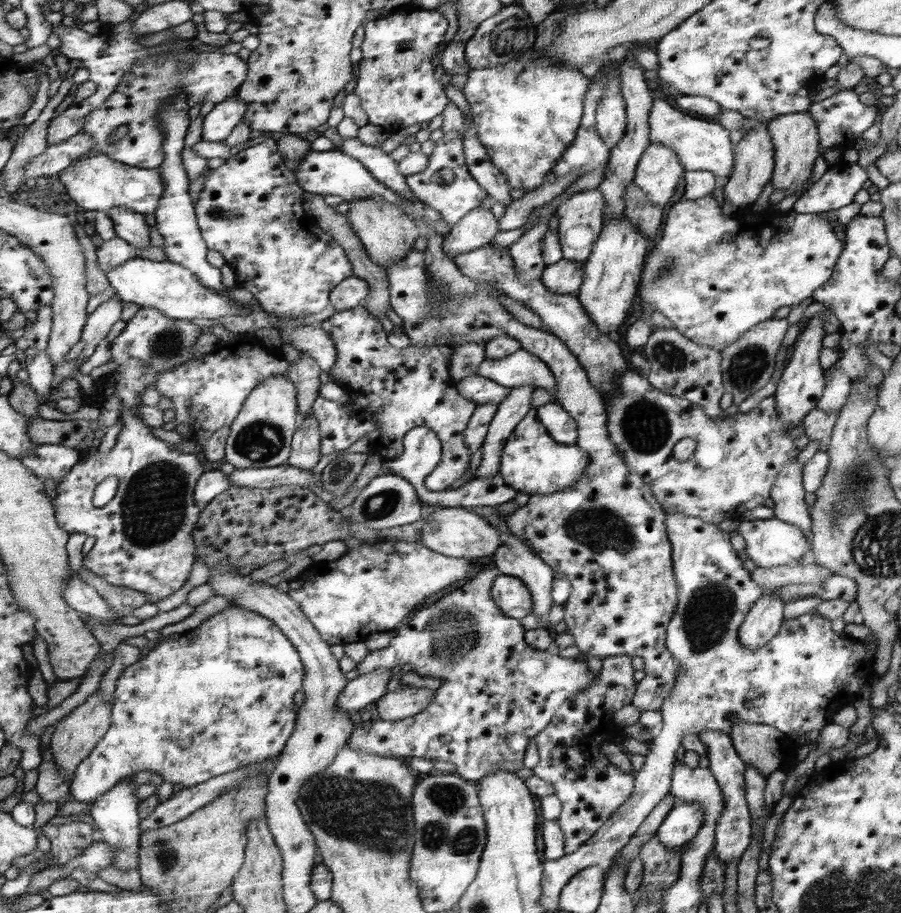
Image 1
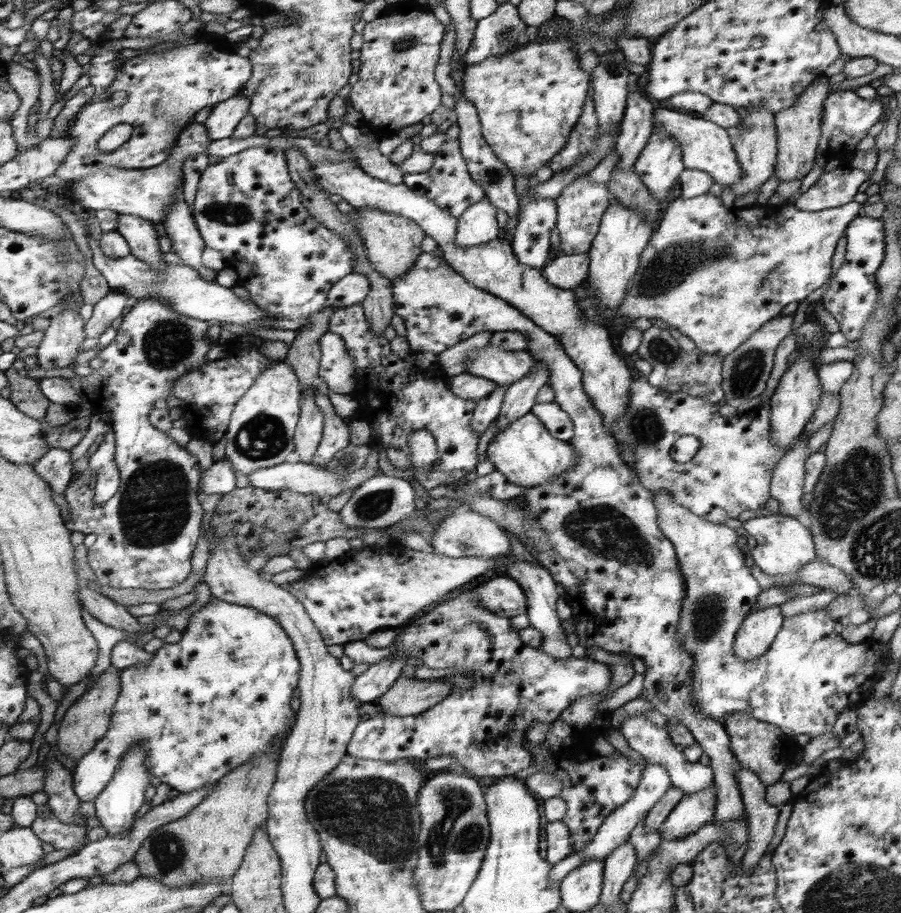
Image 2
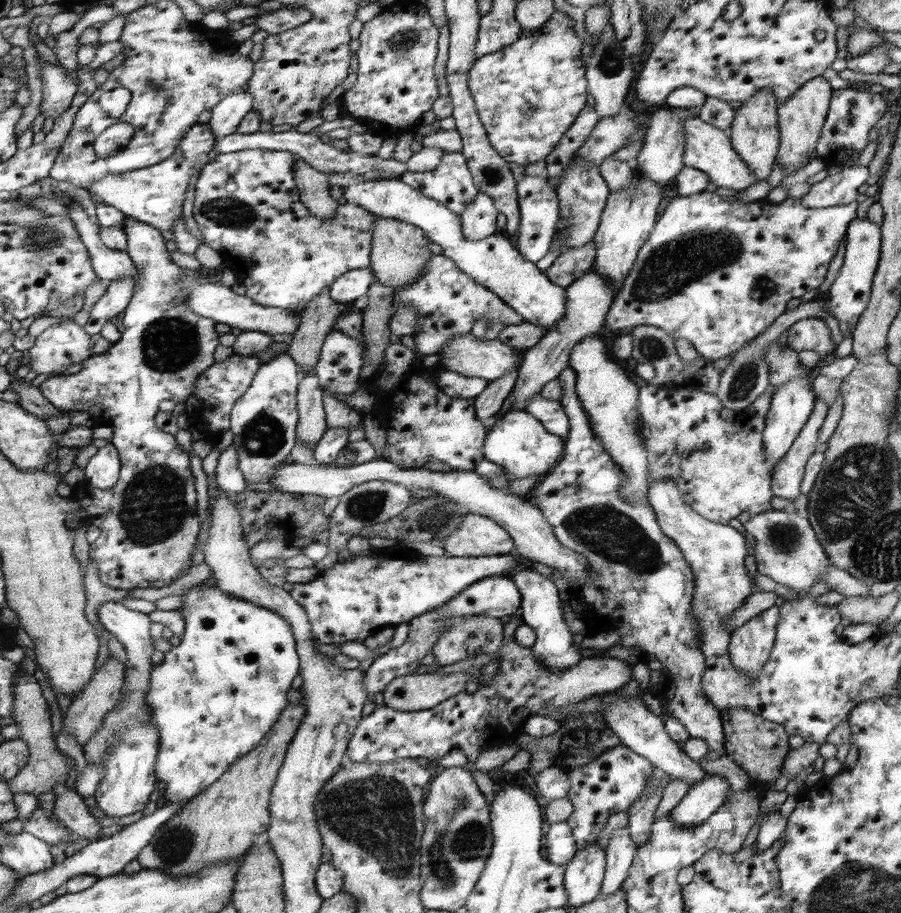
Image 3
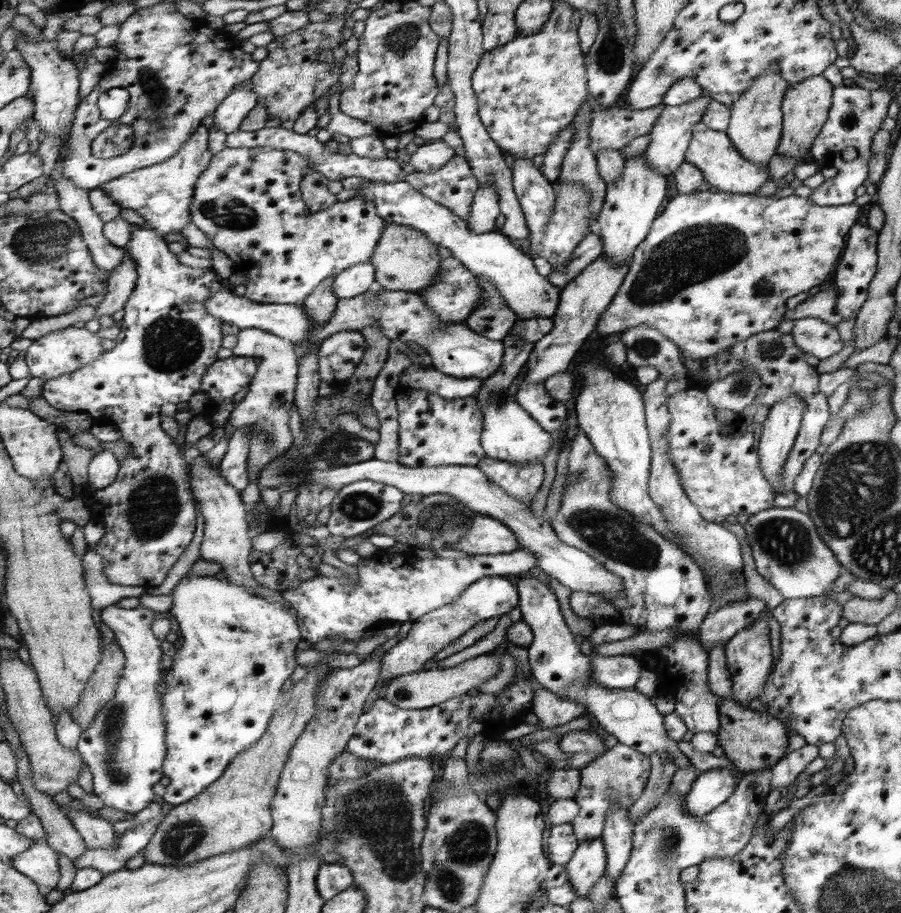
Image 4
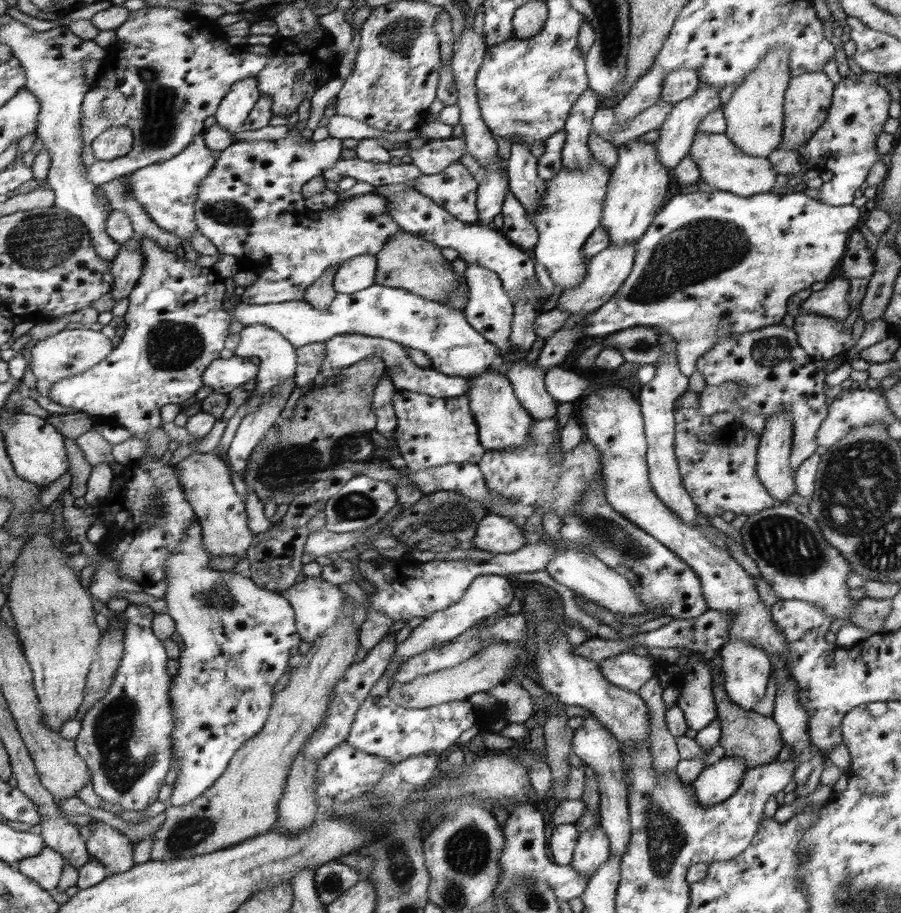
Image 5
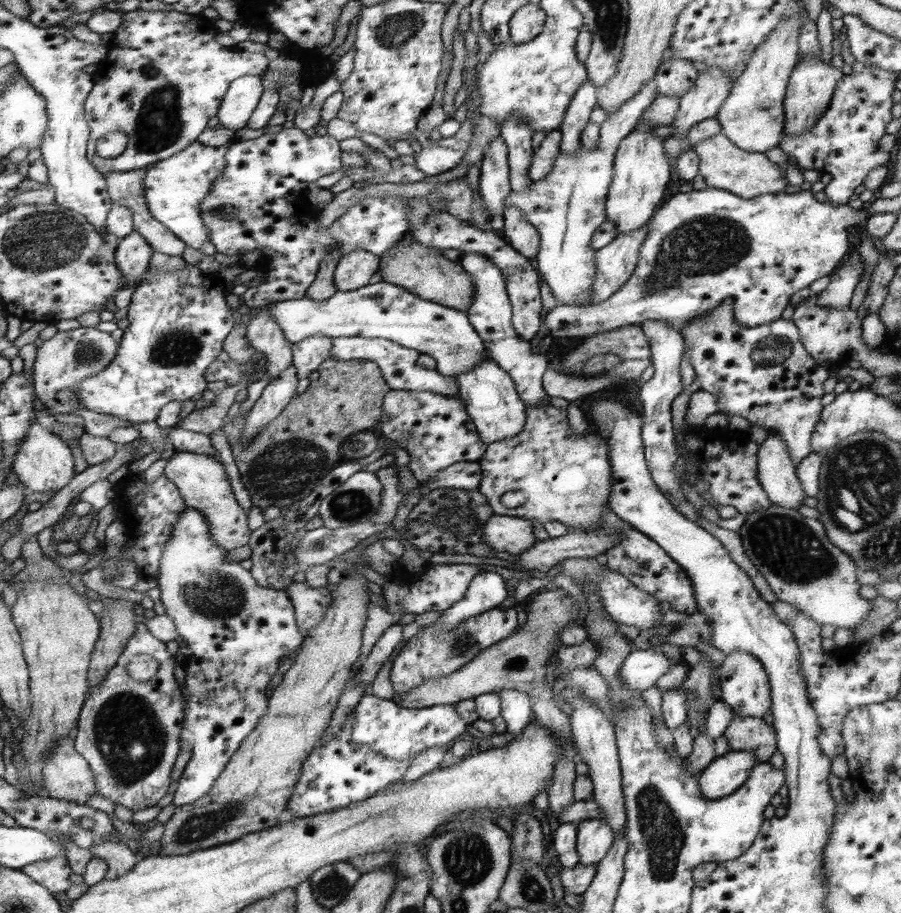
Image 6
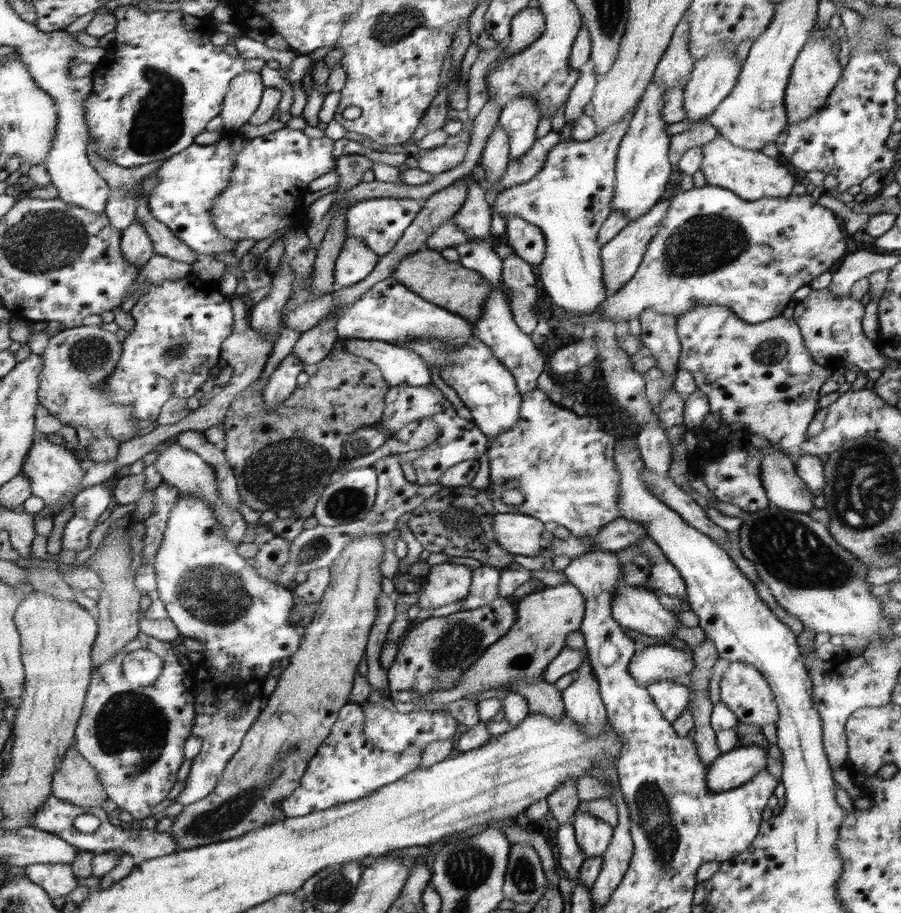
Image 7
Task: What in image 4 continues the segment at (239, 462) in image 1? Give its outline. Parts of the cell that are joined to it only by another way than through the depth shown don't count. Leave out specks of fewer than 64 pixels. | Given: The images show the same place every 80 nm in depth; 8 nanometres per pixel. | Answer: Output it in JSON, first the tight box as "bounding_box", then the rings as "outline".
{"bounding_box":[229,329,301,482],"outline":[[[244,329],[237,334],[237,343],[233,348],[236,356],[260,358],[261,364],[257,374],[249,384],[248,393],[234,407],[229,416],[230,424],[236,428],[248,427],[251,430],[249,442],[249,482],[257,482],[257,474],[268,462],[282,456],[292,444],[292,432],[288,427],[288,411],[295,402],[295,386],[297,383],[298,359],[301,357],[300,348],[271,332],[264,330]]]}

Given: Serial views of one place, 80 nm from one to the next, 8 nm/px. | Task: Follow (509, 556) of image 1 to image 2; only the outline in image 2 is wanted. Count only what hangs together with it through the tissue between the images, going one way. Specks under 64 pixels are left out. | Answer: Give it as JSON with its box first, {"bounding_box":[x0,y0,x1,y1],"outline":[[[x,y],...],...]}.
{"bounding_box":[504,560,572,660],"outline":[[[510,560],[504,562],[508,566],[507,575],[514,579],[526,595],[526,612],[528,614],[530,627],[535,628],[542,635],[542,642],[537,651],[542,651],[557,660],[572,658],[572,649],[567,642],[567,634],[563,631],[561,620],[556,613],[556,602],[559,599],[559,584],[552,578],[550,571],[538,563],[528,561]]]}

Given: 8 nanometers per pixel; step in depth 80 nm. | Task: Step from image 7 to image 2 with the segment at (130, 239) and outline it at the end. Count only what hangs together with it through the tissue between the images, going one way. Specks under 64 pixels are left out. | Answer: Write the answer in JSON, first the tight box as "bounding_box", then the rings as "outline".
{"bounding_box":[84,288,137,338],"outline":[[[110,288],[107,295],[94,305],[92,318],[85,322],[84,334],[86,338],[98,338],[112,322],[122,317],[126,306],[133,306],[137,300],[129,297],[124,291]]]}

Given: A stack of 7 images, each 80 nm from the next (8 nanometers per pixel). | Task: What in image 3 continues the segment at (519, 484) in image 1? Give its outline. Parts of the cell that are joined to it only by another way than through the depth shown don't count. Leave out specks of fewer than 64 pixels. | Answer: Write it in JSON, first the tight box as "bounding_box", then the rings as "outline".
{"bounding_box":[483,409,564,478],"outline":[[[509,409],[486,433],[483,454],[485,460],[499,464],[513,477],[537,474],[543,478],[564,458],[564,441],[559,436],[550,434],[529,412]]]}

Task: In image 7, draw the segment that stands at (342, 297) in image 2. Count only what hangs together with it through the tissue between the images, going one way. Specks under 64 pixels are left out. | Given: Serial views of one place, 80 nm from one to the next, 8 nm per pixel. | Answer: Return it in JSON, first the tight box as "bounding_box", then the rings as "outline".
{"bounding_box":[334,238,379,291],"outline":[[[347,238],[335,262],[334,291],[358,284],[378,263],[379,257],[360,238]]]}

